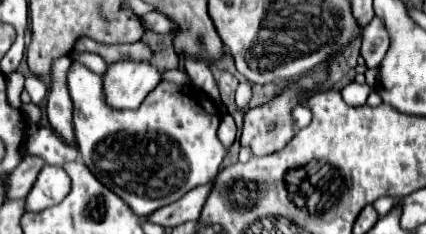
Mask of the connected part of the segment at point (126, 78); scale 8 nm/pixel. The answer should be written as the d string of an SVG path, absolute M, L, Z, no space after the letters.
M120 61L108 65L104 79L104 99L114 109L136 109L160 83L160 71L150 63Z

